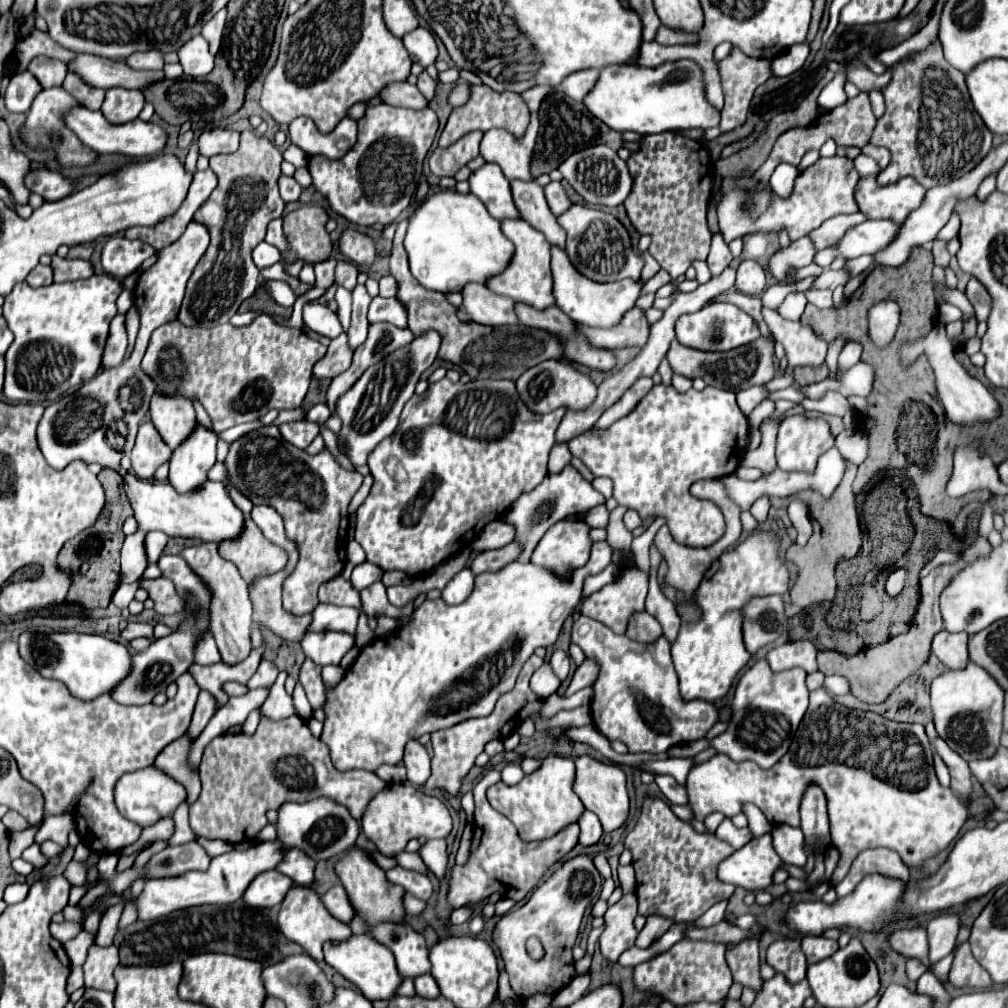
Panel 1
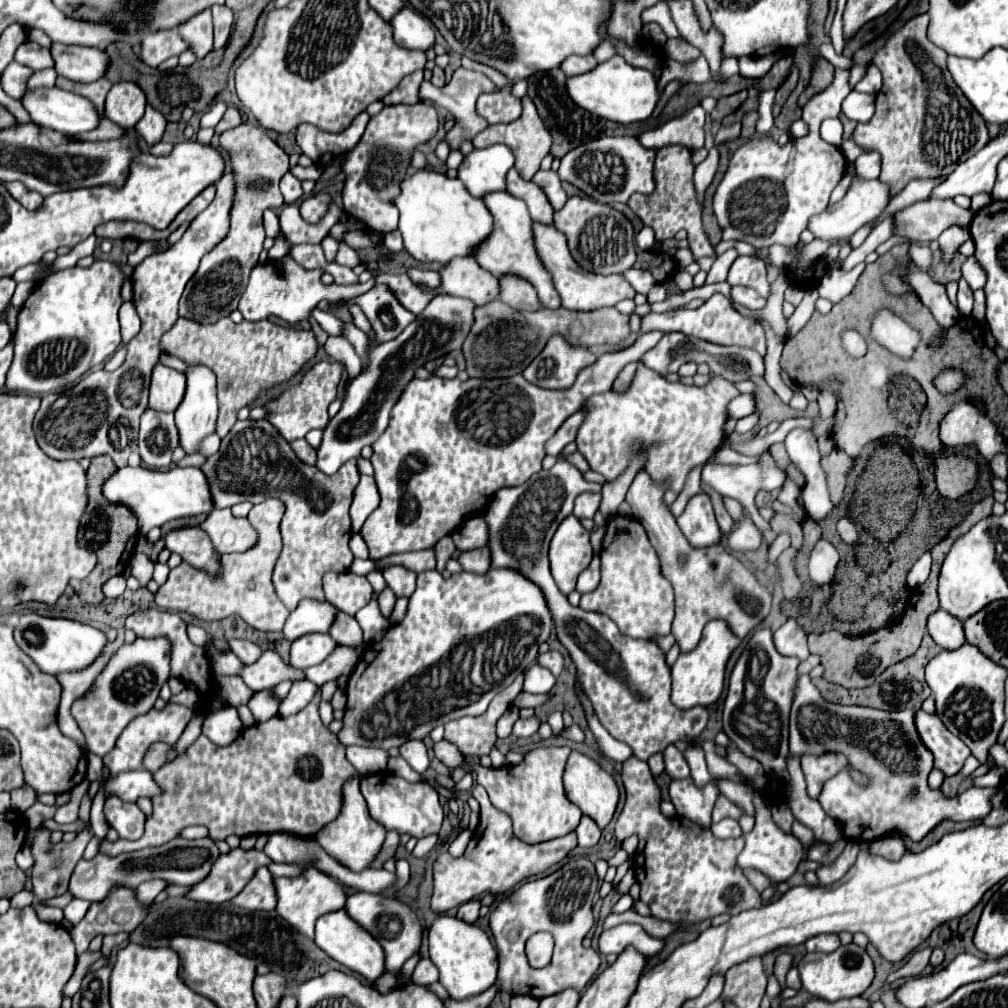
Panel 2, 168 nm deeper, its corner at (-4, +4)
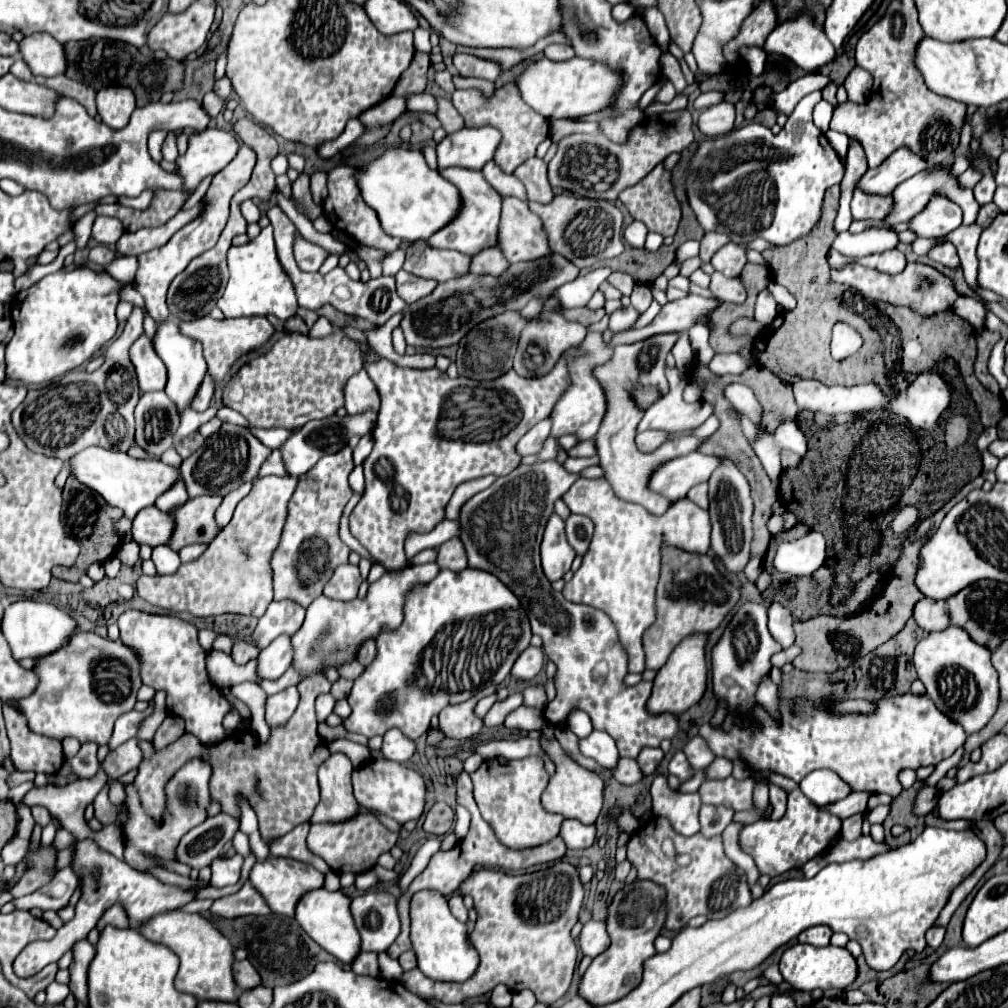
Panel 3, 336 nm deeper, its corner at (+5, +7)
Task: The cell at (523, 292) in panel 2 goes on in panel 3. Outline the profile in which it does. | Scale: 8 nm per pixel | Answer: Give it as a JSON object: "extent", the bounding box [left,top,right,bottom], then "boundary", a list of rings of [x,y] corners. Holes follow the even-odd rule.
{"extent":[471,248,509,276],"boundary":[[[487,248],[479,252],[471,262],[473,274],[485,274],[485,276],[499,276],[509,268],[509,262],[505,260],[503,252],[497,248]]]}

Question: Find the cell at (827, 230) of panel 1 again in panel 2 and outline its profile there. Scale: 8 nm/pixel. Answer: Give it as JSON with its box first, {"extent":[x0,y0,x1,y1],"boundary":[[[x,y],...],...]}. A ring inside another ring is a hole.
{"extent":[852,13,988,195],"boundary":[[[928,13],[916,15],[888,37],[872,63],[880,69],[884,85],[876,95],[876,111],[868,123],[858,123],[852,139],[858,147],[878,151],[882,157],[880,179],[898,195],[912,179],[950,175],[958,163],[978,153],[988,143],[986,121],[958,91],[946,71],[948,53],[936,47],[928,35]]]}

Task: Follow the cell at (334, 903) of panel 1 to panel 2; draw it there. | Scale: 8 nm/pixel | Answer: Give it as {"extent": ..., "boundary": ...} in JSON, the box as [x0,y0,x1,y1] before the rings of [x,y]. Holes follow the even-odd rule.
{"extent":[346,893,422,973],"boundary":[[[354,893],[348,897],[346,901],[346,911],[352,919],[356,919],[384,949],[384,957],[386,957],[386,971],[396,973],[400,971],[400,967],[404,965],[404,961],[408,957],[412,957],[412,953],[416,953],[420,949],[422,943],[422,925],[416,917],[416,913],[400,903],[394,897],[382,897],[382,895],[372,895],[372,893]]]}

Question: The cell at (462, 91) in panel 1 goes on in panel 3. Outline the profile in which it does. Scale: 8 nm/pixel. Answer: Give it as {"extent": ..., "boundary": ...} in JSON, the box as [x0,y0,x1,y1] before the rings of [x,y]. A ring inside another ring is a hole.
{"extent":[453,54,501,82],"boundary":[[[455,54],[453,66],[457,68],[459,76],[463,78],[483,78],[483,80],[495,82],[497,76],[501,74],[501,68],[497,64],[469,56],[469,54]]]}

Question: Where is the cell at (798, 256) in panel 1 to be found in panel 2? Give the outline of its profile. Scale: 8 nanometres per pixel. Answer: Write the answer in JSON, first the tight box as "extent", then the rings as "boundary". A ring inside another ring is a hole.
{"extent":[808,165,890,239],"boundary":[[[852,165],[852,183],[850,183],[846,195],[836,205],[828,207],[824,213],[812,217],[808,229],[814,233],[814,237],[824,237],[824,239],[850,237],[850,235],[854,235],[854,231],[858,227],[880,217],[888,203],[890,203],[890,187],[886,183],[882,183],[880,179],[860,179]]]}

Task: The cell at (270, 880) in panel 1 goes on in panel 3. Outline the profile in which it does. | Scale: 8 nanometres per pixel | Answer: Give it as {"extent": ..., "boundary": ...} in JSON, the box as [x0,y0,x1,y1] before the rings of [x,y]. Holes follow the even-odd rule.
{"extent":[211,880,269,918],"boundary":[[[245,880],[245,884],[229,896],[217,898],[211,906],[211,912],[223,918],[237,918],[237,916],[265,916],[269,914],[269,906],[265,904],[263,896]]]}

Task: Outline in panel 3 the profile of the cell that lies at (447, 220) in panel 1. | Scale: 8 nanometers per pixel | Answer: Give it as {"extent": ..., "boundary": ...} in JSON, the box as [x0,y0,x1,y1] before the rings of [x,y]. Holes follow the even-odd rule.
{"extent":[357,150,461,242],"boundary":[[[387,150],[381,158],[361,168],[361,176],[357,174],[361,196],[379,214],[381,226],[389,236],[411,242],[427,240],[437,228],[445,228],[445,224],[455,220],[457,212],[461,212],[461,194],[457,188],[447,182],[439,170],[431,170],[419,150]]]}

